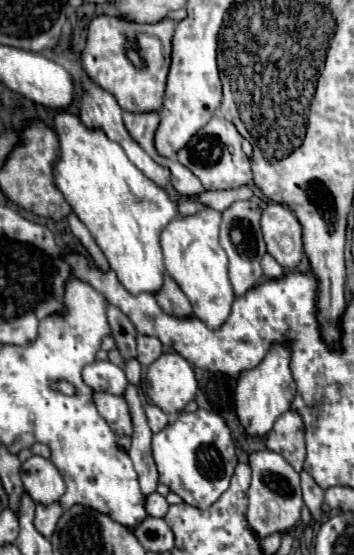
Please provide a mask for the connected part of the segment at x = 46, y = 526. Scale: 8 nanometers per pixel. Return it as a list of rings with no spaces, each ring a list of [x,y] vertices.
[[[54,502],[54,504],[36,504],[34,526],[44,538],[50,538],[60,516],[62,516],[62,506],[58,502]]]

